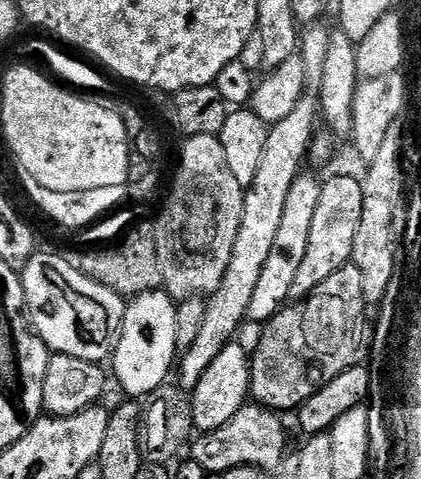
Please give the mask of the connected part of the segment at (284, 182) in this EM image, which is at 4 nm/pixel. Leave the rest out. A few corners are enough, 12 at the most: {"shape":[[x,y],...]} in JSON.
{"shape":[[307,93],[270,126],[227,273],[179,359],[194,391],[238,338],[319,127]]}

